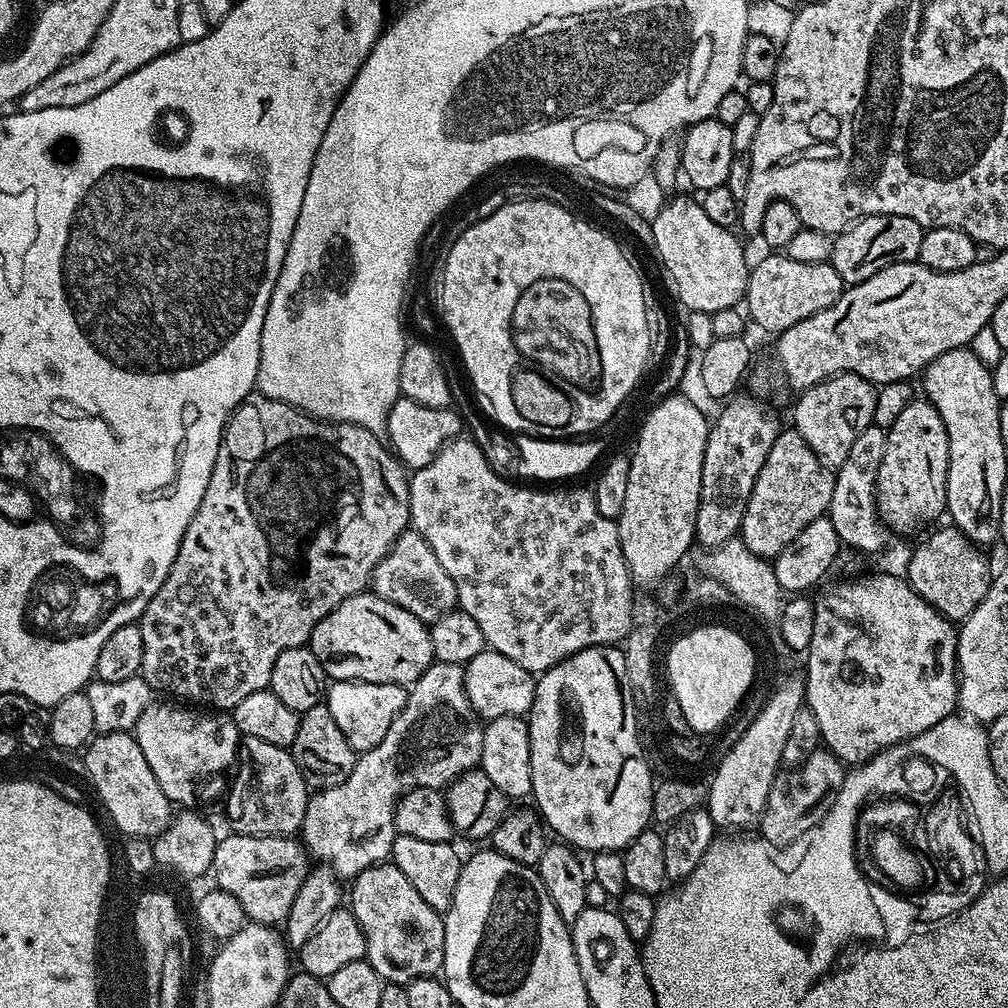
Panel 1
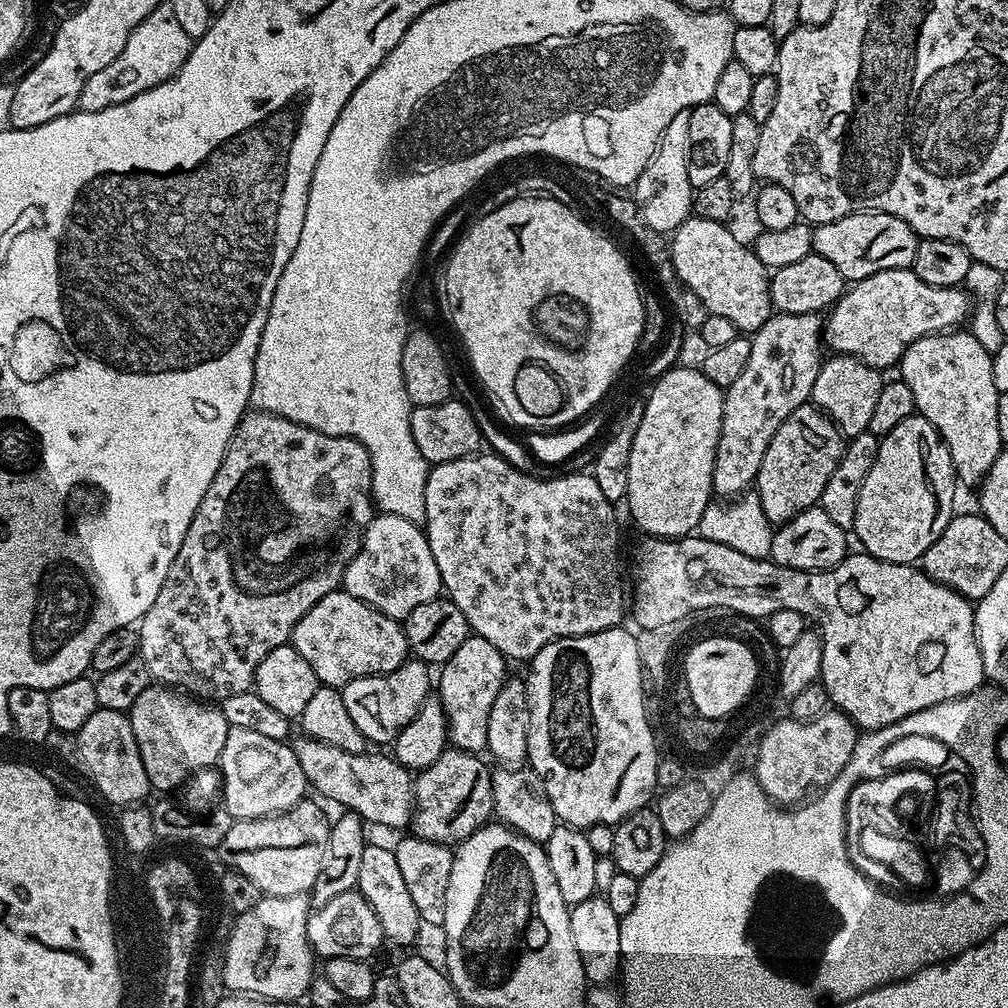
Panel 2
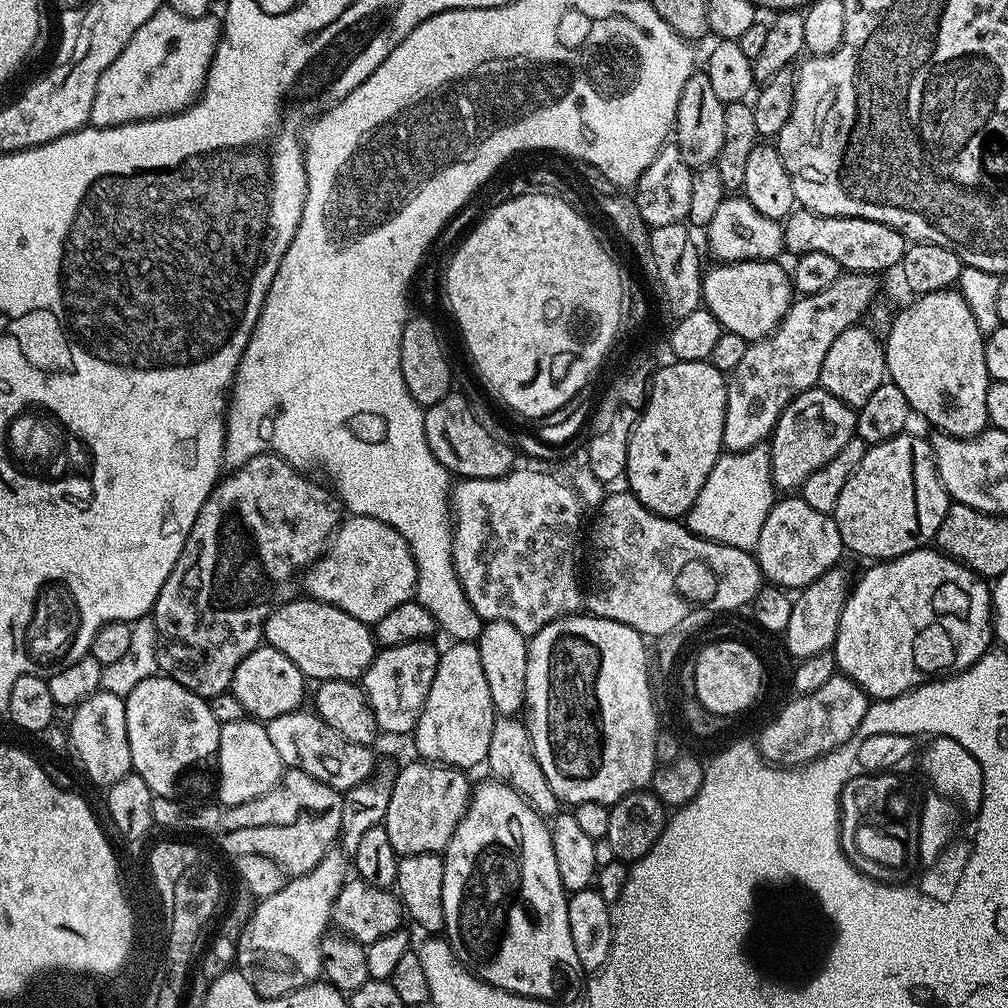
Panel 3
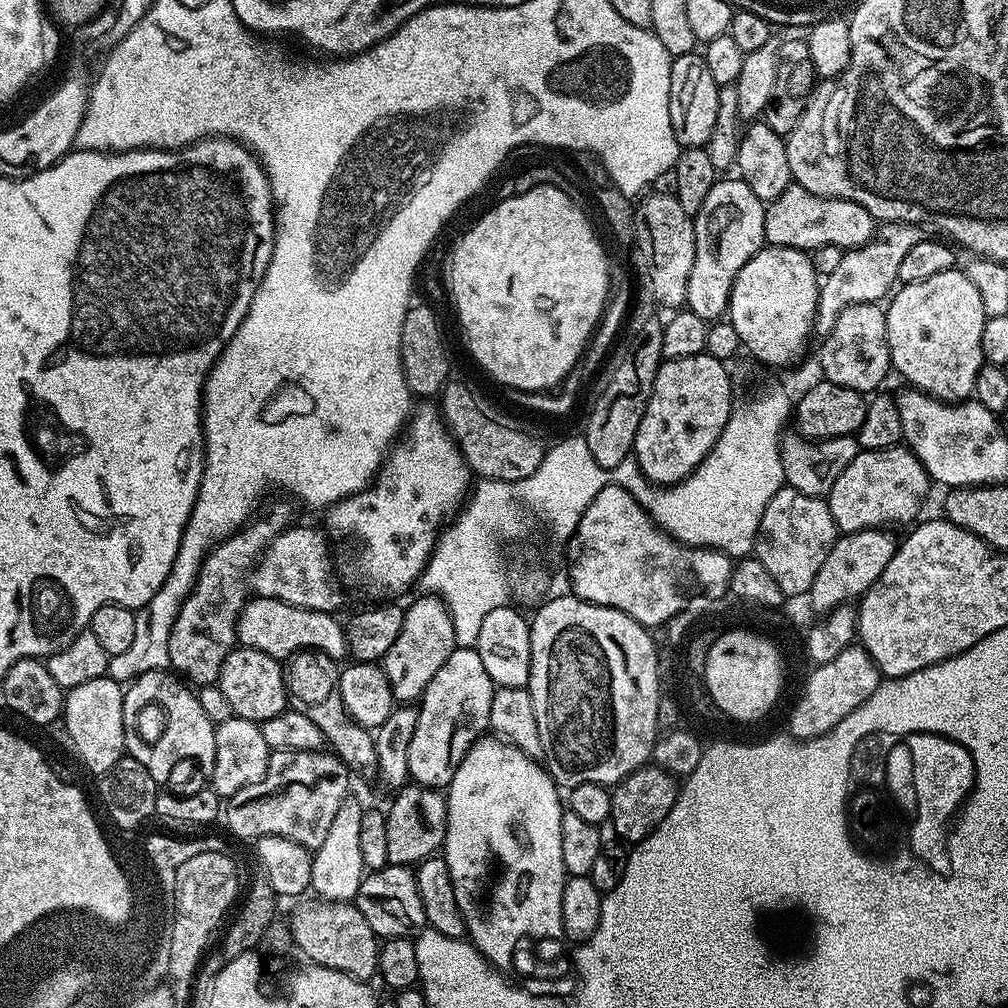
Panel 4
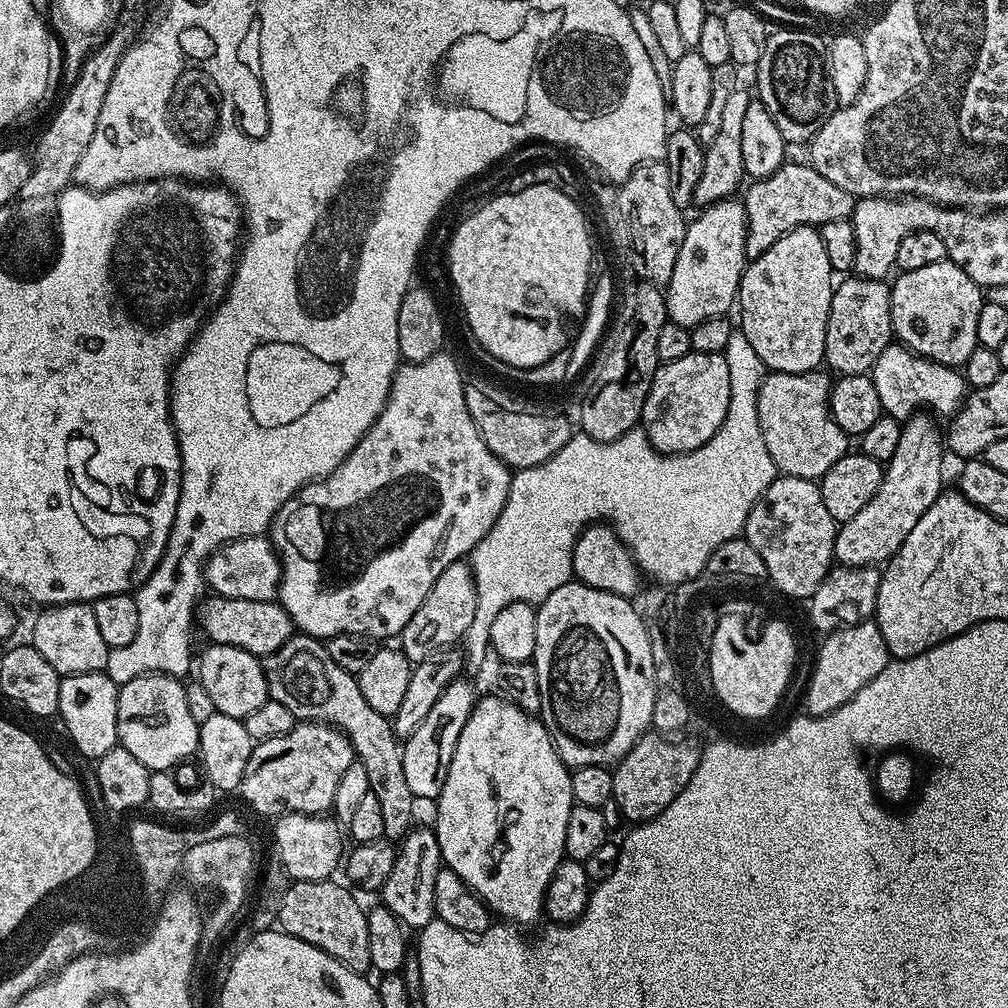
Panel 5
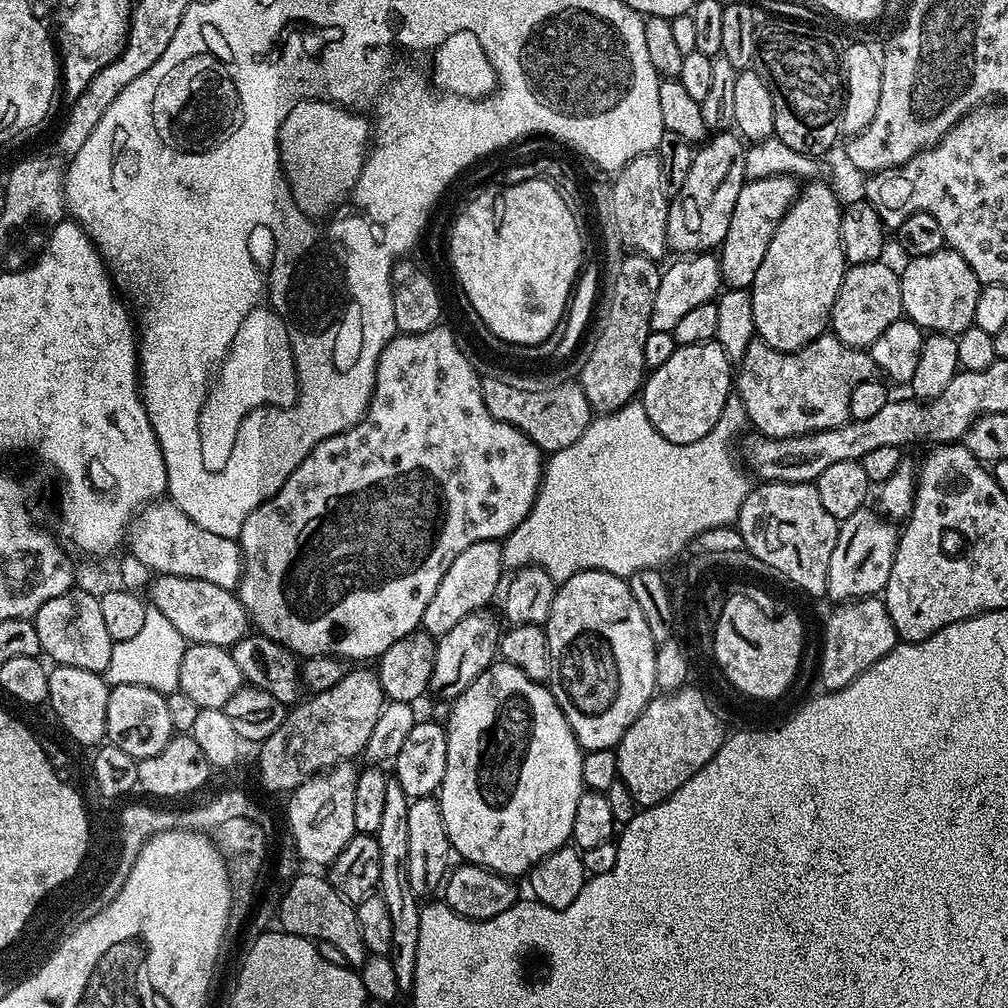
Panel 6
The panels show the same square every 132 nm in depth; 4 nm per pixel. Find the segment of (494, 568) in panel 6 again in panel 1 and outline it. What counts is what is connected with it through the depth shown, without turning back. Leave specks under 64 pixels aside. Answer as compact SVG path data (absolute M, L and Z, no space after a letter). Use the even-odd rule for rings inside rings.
M337 680L329 683L326 688L326 703L334 722L338 722L338 730L350 742L357 754L368 752L382 738L386 738L386 730L398 718L402 706L406 706L408 688L403 684L375 684L361 680Z

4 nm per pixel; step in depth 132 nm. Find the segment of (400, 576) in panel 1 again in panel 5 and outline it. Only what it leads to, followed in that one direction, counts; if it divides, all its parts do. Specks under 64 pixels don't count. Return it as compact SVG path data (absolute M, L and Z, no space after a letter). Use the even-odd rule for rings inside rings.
M247 536L244 540L231 540L217 552L207 557L202 568L202 576L217 596L226 598L246 598L254 602L275 601L280 590L280 570L282 561L269 537Z

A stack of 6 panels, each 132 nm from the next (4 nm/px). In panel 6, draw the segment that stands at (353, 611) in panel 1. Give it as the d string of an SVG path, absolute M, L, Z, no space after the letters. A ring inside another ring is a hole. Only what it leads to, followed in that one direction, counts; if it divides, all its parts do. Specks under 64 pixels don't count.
M157 575L147 585L146 596L151 607L163 614L188 644L231 649L242 637L249 635L248 612L242 606L239 595L231 588L214 586L214 582L206 582L202 578Z

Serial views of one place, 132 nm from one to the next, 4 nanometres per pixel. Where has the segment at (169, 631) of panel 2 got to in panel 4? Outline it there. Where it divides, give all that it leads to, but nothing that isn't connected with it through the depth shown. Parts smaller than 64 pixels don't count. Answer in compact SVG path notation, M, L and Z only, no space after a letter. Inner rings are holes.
M276 504L265 516L257 515L233 536L220 541L202 562L192 592L182 602L178 618L174 618L174 630L170 630L170 665L189 685L219 681L226 654L238 644L236 623L250 599L252 570L272 539L292 523L291 510L284 504Z

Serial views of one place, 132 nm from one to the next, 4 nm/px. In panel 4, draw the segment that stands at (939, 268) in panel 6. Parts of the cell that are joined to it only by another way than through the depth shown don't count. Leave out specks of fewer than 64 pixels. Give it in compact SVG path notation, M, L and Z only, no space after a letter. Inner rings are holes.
M953 266L922 282L900 284L891 293L886 311L892 368L900 371L911 387L936 400L968 400L974 393L978 370L985 363L982 326L986 317L974 282L970 282L959 267Z

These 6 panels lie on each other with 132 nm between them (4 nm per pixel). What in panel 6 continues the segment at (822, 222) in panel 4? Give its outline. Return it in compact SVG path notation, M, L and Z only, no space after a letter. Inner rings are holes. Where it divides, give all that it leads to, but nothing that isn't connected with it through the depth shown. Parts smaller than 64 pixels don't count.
M791 175L749 179L742 190L738 190L734 214L730 214L730 227L718 249L720 279L728 288L751 289L758 266L762 266L762 258L766 258L766 250L770 250L770 238L774 238L774 230L778 230L778 222L782 222L796 201L798 184L794 181Z

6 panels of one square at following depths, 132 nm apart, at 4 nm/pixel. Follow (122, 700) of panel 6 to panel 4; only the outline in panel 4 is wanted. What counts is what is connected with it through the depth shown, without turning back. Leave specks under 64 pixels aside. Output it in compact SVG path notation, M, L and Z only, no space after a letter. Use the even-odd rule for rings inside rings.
M171 671L147 672L124 688L124 746L127 755L142 762L142 766L150 770L150 778L158 782L170 779L172 771L183 760L197 760L204 770L211 770L215 733L216 725L202 711L199 695Z

